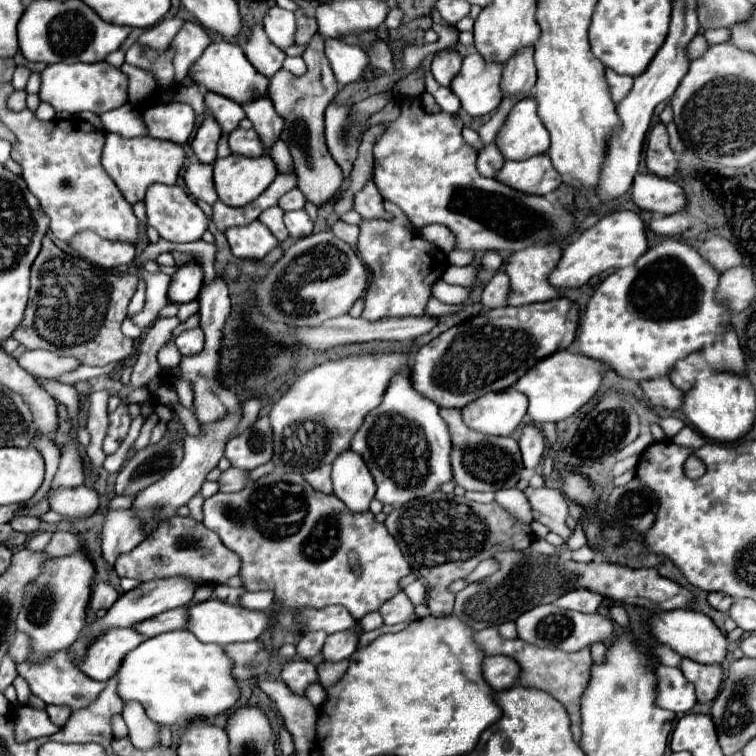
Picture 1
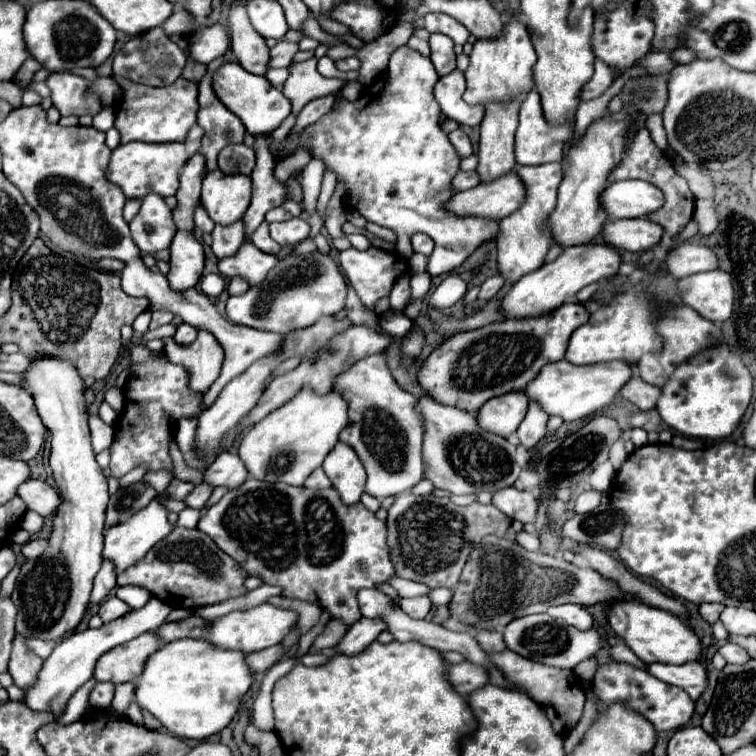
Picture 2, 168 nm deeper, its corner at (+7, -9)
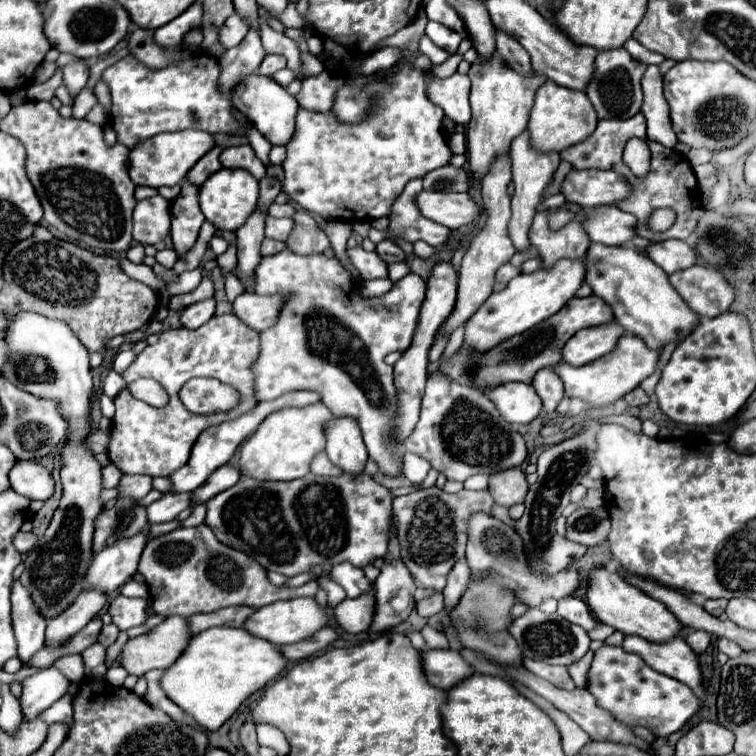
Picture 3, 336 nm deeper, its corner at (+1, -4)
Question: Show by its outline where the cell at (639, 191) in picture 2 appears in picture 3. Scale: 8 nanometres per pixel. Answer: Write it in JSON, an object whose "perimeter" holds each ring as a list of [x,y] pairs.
{"perimeter":[[[571,169],[561,185],[561,193],[569,203],[581,207],[611,205],[629,193],[623,175],[603,169]]]}

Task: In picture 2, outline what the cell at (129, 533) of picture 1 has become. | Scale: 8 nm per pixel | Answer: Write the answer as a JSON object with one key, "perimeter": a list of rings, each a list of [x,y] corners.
{"perimeter":[[[103,560],[101,570],[95,576],[95,584],[93,584],[93,592],[91,592],[89,604],[99,604],[99,602],[105,600],[105,596],[115,588],[115,576],[117,576],[115,564],[109,562],[109,560]]]}

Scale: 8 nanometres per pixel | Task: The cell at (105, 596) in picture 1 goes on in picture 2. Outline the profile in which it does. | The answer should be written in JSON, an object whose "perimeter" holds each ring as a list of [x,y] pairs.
{"perimeter":[[[111,596],[111,598],[107,598],[107,600],[101,602],[97,614],[101,616],[103,622],[111,622],[111,620],[115,620],[115,618],[121,618],[121,616],[127,614],[129,610],[131,610],[131,608],[129,608],[125,602],[121,602],[117,596]]]}

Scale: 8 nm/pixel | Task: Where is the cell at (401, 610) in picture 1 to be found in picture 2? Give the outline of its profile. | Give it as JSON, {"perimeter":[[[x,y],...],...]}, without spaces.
{"perimeter":[[[359,590],[357,600],[359,600],[359,606],[361,606],[363,616],[365,616],[365,618],[379,618],[379,620],[383,620],[385,626],[387,626],[387,630],[395,636],[395,640],[399,640],[399,642],[417,640],[417,642],[421,642],[421,644],[425,644],[425,646],[429,646],[429,648],[441,650],[441,652],[457,650],[457,652],[461,652],[469,662],[475,662],[475,664],[485,666],[485,668],[489,670],[489,674],[491,674],[491,684],[503,686],[503,688],[507,686],[507,682],[505,682],[505,678],[501,676],[501,672],[499,672],[495,666],[491,666],[491,664],[487,662],[487,654],[479,648],[477,640],[475,640],[471,634],[467,634],[467,632],[453,632],[453,630],[447,630],[447,628],[443,628],[443,626],[439,626],[439,624],[433,624],[433,622],[427,622],[427,620],[413,620],[413,618],[409,618],[409,616],[401,610],[401,606],[397,606],[395,600],[391,600],[389,596],[385,596],[385,594],[379,592],[379,590]]]}

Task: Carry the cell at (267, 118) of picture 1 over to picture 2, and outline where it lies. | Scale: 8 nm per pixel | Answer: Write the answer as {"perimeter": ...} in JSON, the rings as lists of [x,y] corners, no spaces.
{"perimeter":[[[259,134],[255,136],[255,168],[253,168],[253,200],[251,206],[247,208],[243,222],[247,226],[247,238],[249,234],[253,234],[253,230],[265,220],[265,214],[275,208],[281,206],[283,202],[289,200],[289,192],[287,188],[275,178],[275,166],[277,166],[277,158],[271,150],[271,142],[269,136]]]}

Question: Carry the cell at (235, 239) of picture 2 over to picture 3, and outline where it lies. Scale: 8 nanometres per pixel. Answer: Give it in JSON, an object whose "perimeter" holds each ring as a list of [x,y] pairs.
{"perimeter":[[[231,245],[231,247],[227,249],[227,253],[223,253],[223,255],[217,257],[217,265],[219,265],[223,277],[229,275],[229,273],[235,269],[235,261],[237,261],[237,255],[235,255],[235,253],[237,253],[237,249],[235,249],[235,245]]]}

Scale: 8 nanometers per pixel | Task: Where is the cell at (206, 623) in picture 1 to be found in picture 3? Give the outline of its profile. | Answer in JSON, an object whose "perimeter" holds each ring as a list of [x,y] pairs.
{"perimeter":[[[297,597],[297,599],[289,599],[289,601],[277,601],[277,603],[257,609],[247,619],[245,629],[251,635],[263,637],[263,639],[275,643],[277,647],[281,647],[281,645],[289,645],[289,643],[297,643],[307,637],[313,637],[317,631],[327,627],[327,619],[329,619],[327,611],[323,607],[319,607],[315,597]]]}

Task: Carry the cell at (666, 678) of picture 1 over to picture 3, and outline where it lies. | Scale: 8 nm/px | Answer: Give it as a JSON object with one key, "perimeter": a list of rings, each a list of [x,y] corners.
{"perimeter":[[[607,645],[595,651],[591,669],[587,673],[587,691],[595,697],[601,709],[609,711],[623,725],[631,729],[647,727],[657,737],[667,737],[679,731],[701,705],[699,697],[687,685],[657,673],[641,659],[641,655]]]}

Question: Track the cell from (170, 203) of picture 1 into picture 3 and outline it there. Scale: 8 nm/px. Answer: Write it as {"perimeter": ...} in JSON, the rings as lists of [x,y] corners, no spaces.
{"perimeter":[[[161,195],[137,201],[133,214],[133,240],[141,245],[155,245],[169,233],[169,201]]]}

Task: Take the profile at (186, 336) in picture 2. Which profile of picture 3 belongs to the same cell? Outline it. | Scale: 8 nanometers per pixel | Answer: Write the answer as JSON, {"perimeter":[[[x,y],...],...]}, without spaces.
{"perimeter":[[[209,297],[205,301],[197,301],[185,307],[181,315],[181,323],[189,329],[197,329],[203,323],[207,323],[213,317],[213,313],[215,313],[215,297]]]}

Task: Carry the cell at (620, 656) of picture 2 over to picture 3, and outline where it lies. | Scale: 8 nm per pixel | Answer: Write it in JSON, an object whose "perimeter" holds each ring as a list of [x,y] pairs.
{"perimeter":[[[598,622],[593,630],[589,632],[591,640],[599,640],[604,642],[610,635],[613,634],[613,628],[609,625],[605,625]]]}

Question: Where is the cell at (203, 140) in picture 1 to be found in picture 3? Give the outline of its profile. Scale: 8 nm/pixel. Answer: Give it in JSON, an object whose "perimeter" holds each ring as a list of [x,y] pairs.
{"perimeter":[[[183,181],[179,197],[171,203],[171,237],[177,255],[191,249],[203,221],[205,217],[199,209],[199,189]]]}

